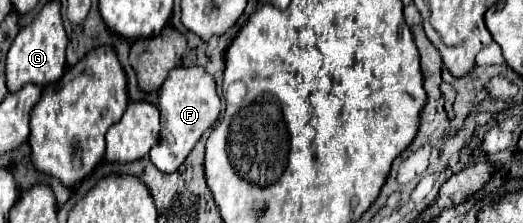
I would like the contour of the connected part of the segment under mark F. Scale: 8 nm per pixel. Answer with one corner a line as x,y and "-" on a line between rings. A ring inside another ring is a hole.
180,66
168,72
160,88
158,108
160,108
160,122
162,122
162,138
160,144
156,144
150,150
150,158
158,166
158,170
172,172
192,152
200,136
218,120
220,112
224,110
224,102
216,94
214,78
202,66
192,66
192,68

